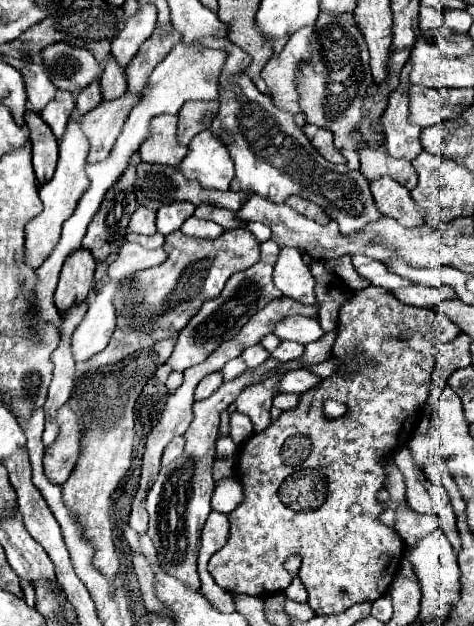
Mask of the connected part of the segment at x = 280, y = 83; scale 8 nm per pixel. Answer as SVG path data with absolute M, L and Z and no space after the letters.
M301 27L295 31L281 53L275 53L261 71L263 81L271 93L271 99L281 109L295 115L295 123L303 127L305 113L299 107L297 93L297 73L301 71L301 63L311 59L311 37L313 27Z

